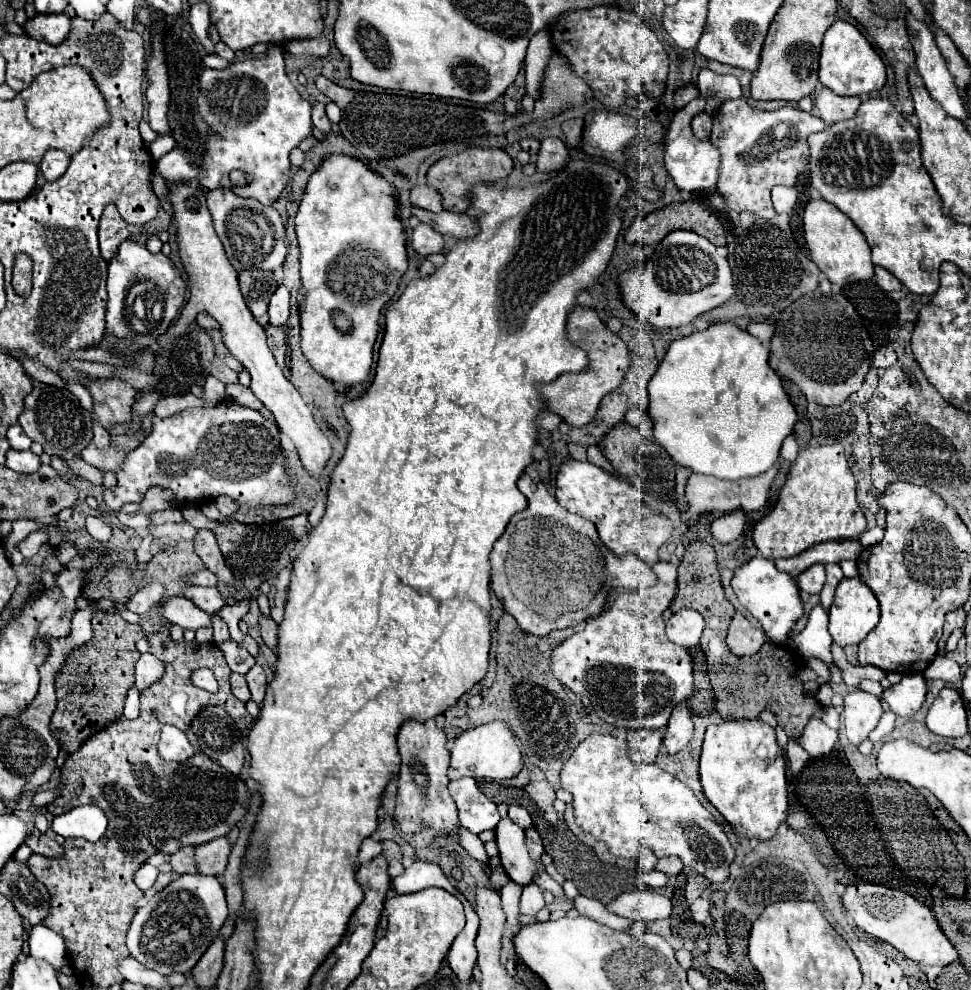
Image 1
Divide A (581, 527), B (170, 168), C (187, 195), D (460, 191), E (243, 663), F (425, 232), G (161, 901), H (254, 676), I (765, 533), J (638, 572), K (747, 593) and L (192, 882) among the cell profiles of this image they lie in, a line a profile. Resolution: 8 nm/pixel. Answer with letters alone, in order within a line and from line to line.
A J
B
C
D
E
F
G L
H
I
K

